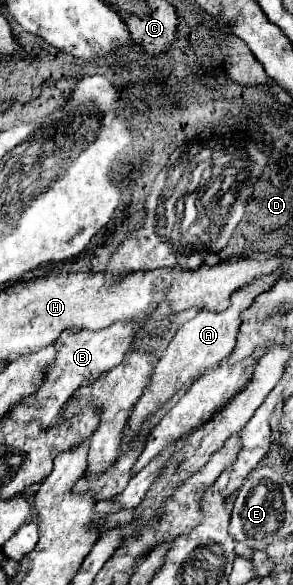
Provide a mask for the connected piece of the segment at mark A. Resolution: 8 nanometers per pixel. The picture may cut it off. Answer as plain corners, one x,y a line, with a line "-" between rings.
274,274
272,276
262,276
256,282
252,282
250,286
234,292
232,298
230,298
232,304
224,312
202,310
190,322
186,322
182,328
178,328
176,336
172,338
168,348
162,352
162,358
154,368
150,384
146,386
144,394
140,396
140,400
136,402
136,406
134,406
134,410
128,418
128,428
134,434
144,432
144,424
154,414
154,410
158,410
160,406
166,406
174,396
182,394
194,382
194,378
200,378
200,374
206,374
208,368
216,368
224,358
228,358
232,354
234,344
236,344
236,336
238,336
238,328
240,328
240,322
242,322
240,314
252,306
254,298
258,294
268,292
274,282
276,282

